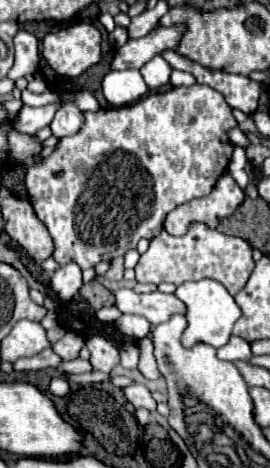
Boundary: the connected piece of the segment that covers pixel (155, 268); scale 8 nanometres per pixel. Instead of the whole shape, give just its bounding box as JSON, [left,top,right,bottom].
[136,223,254,295]

